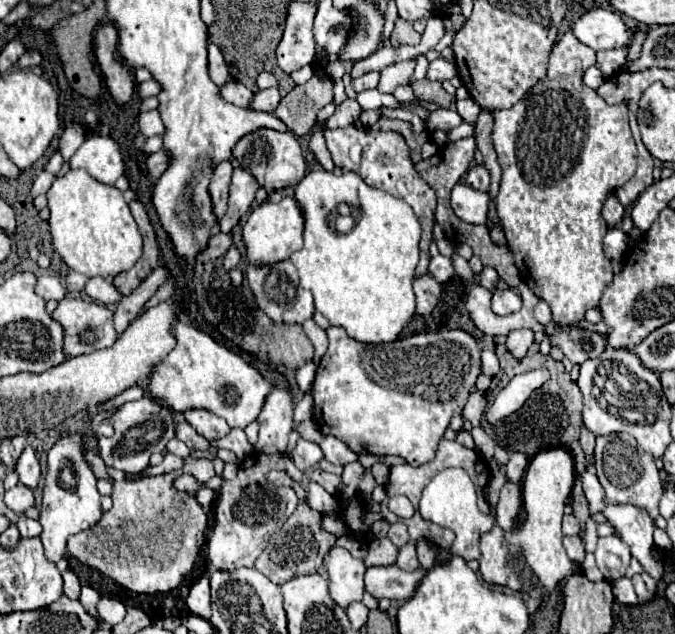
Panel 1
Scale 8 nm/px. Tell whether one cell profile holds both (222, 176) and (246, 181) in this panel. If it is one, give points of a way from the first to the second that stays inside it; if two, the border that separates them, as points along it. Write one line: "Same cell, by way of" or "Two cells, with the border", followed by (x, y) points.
Two cells, with the border (218, 220), (222, 218), (222, 216), (227, 212), (228, 209), (229, 189), (232, 181), (233, 169)

